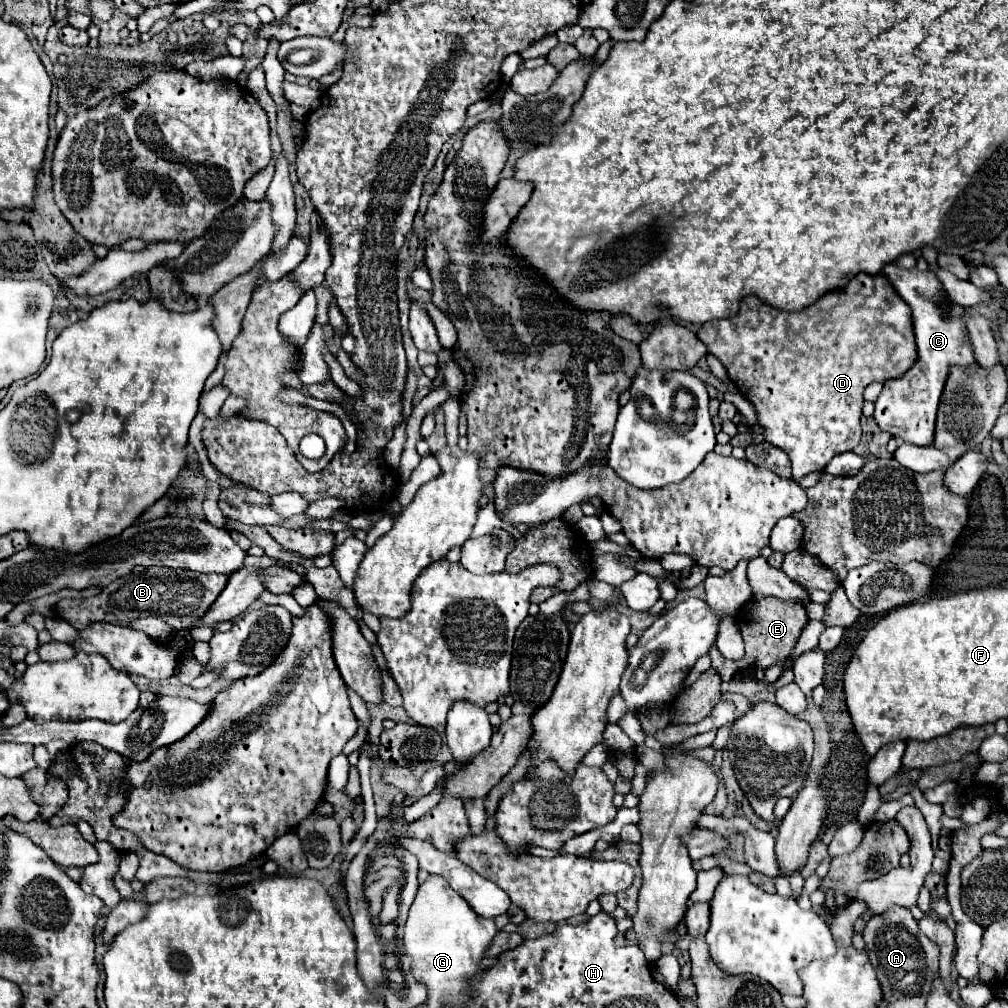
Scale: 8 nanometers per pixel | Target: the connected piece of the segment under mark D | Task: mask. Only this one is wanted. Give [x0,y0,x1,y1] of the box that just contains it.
[697,274,917,482]

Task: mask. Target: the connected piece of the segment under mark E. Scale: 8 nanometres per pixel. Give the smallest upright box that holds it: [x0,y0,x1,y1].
[709,598,809,680]

